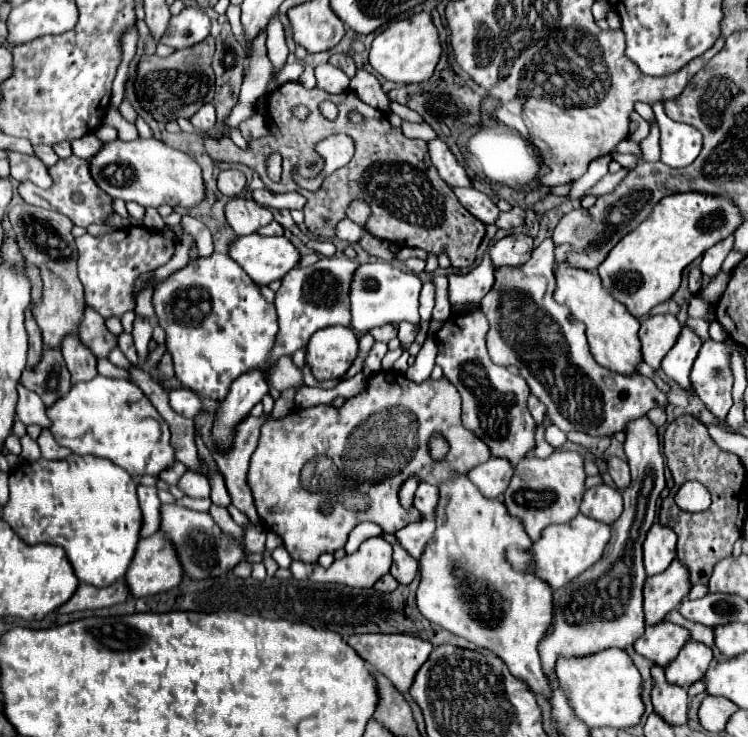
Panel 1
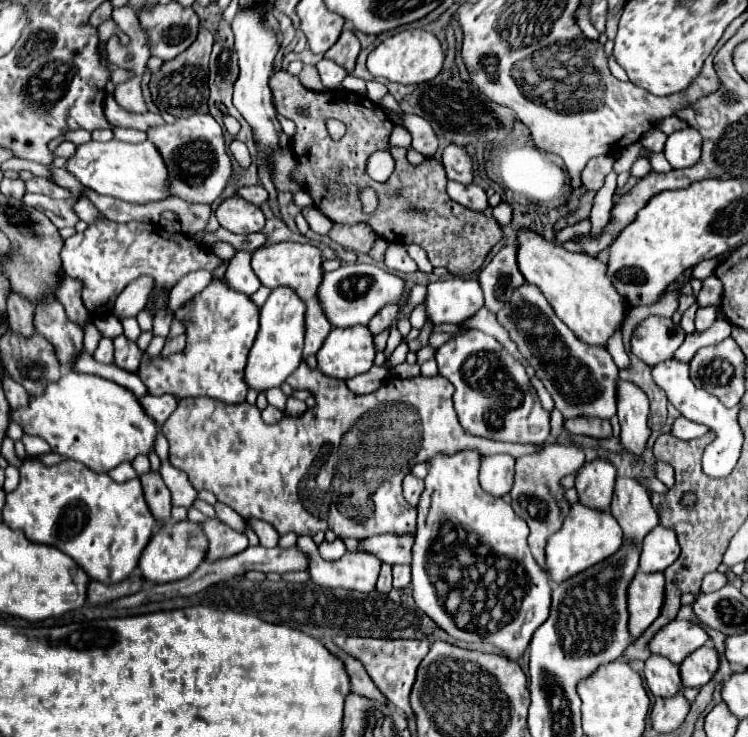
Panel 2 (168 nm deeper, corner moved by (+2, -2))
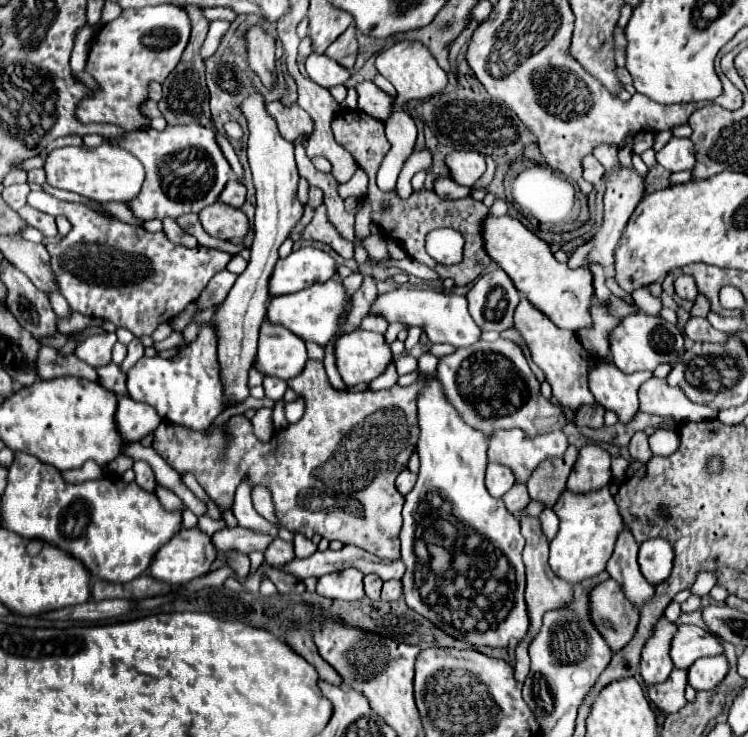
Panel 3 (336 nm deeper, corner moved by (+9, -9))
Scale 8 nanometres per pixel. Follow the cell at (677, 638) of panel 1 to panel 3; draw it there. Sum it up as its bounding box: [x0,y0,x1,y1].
[671,624,723,668]

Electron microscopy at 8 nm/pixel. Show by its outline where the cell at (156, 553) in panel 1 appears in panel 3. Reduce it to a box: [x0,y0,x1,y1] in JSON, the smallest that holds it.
[151,528,217,586]

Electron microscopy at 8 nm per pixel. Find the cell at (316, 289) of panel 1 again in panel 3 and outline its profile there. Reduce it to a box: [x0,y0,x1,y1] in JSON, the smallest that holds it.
[255,322,307,380]

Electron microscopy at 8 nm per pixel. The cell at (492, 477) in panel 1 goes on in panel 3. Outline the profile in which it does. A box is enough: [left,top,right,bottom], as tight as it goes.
[485,464,515,498]

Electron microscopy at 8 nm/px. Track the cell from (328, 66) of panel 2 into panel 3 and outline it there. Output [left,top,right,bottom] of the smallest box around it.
[305,54,351,88]

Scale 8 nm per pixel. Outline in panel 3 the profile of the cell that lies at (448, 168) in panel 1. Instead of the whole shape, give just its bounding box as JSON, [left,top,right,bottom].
[445,150,485,188]

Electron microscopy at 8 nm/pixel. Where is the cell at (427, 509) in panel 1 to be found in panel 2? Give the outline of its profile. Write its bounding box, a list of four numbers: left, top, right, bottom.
[404,475,424,507]

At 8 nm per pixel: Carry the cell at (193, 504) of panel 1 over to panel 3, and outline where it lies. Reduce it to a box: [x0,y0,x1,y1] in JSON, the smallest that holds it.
[197,516,226,536]

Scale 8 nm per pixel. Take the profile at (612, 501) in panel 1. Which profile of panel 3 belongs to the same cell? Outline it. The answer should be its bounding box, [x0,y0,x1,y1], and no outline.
[567,444,611,492]

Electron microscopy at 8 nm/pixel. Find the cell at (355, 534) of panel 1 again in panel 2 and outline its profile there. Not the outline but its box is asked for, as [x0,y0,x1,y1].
[320,539,346,559]

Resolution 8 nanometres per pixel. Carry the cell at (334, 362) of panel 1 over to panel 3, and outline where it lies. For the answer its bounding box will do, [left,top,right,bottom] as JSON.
[335,330,393,384]

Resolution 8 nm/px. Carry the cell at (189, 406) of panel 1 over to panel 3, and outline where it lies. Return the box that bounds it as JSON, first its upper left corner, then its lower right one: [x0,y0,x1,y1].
[115,396,159,440]

